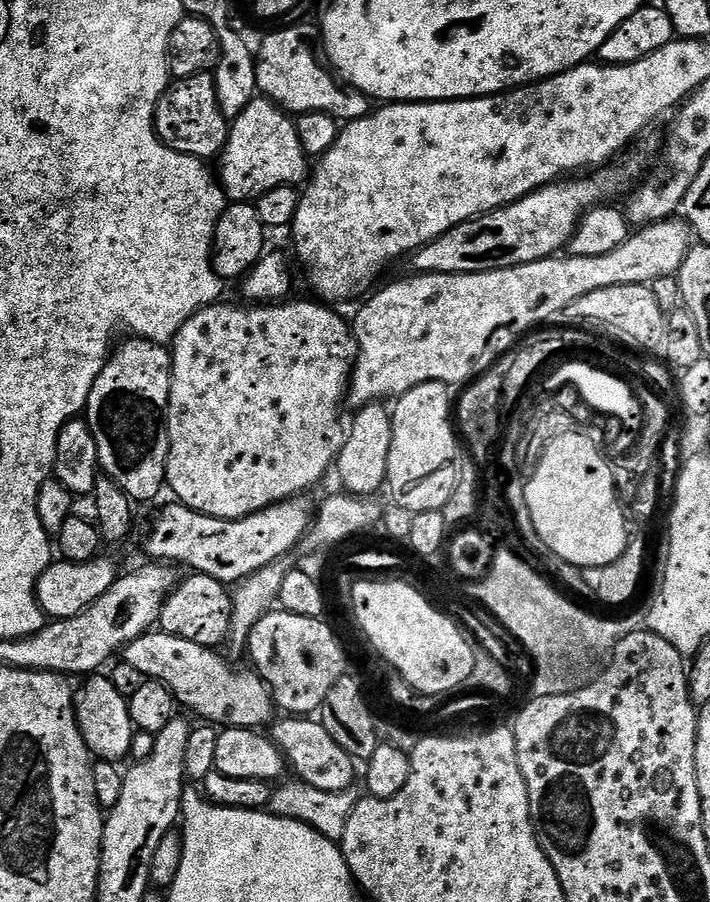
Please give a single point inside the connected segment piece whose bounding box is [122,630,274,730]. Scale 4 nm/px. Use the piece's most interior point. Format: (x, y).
(198, 677)

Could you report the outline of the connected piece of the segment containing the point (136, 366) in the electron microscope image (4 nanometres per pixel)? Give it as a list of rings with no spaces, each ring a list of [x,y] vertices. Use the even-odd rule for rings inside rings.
[[[128,338],[128,341],[119,348],[120,345],[109,355],[108,362],[104,365],[102,374],[98,374],[98,378],[90,390],[86,419],[90,430],[94,434],[94,442],[98,446],[101,473],[109,476],[113,482],[117,483],[131,501],[152,500],[160,491],[165,491],[168,479],[168,403],[170,402],[170,386],[172,385],[172,353],[165,345],[155,344],[143,338]]]

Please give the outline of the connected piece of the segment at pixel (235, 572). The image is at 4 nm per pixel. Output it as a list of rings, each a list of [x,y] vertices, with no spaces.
[[[308,494],[291,496],[241,520],[203,516],[182,503],[171,502],[157,514],[144,540],[144,548],[153,561],[171,562],[176,566],[185,564],[193,573],[221,580],[225,586],[235,586],[258,570],[281,563],[283,556],[292,551],[303,536],[305,539],[309,535],[318,511],[310,497]]]

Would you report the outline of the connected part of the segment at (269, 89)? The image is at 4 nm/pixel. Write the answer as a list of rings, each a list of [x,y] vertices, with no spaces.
[[[296,24],[293,28],[280,28],[277,32],[267,33],[259,52],[255,53],[256,87],[259,95],[296,116],[307,112],[325,112],[335,116],[340,122],[367,116],[370,111],[370,97],[357,88],[341,83],[333,69],[325,66],[322,60],[320,65],[316,55],[321,55],[322,52],[321,36],[321,29],[312,24]]]

